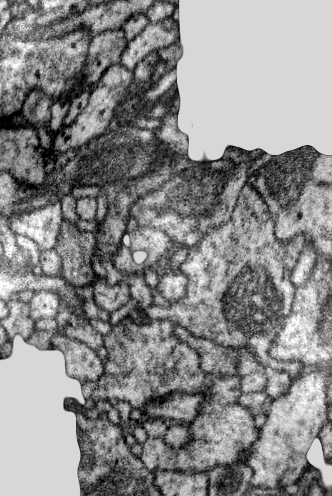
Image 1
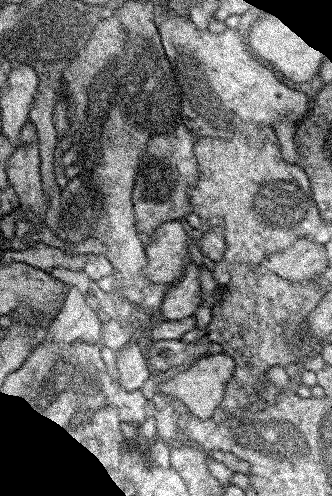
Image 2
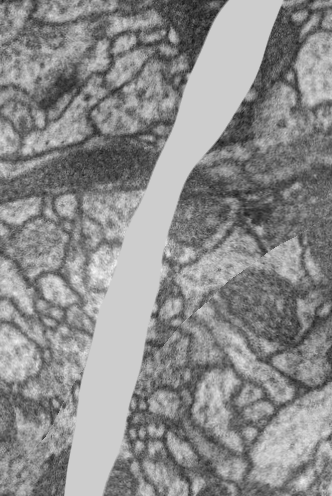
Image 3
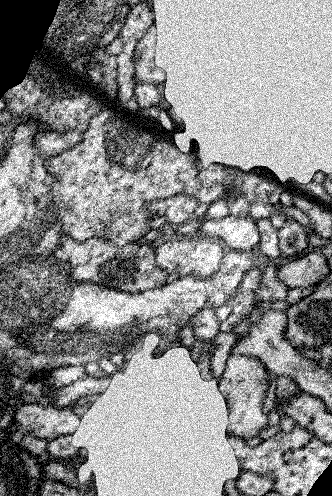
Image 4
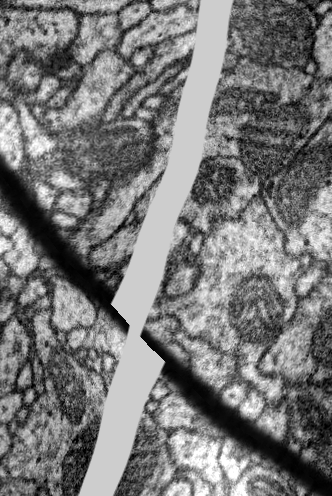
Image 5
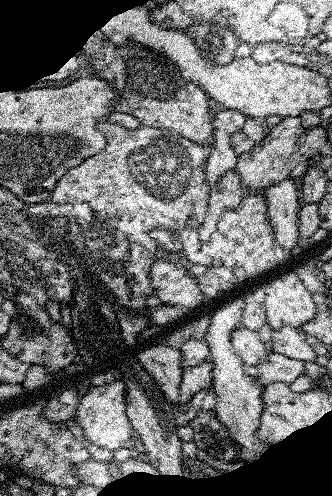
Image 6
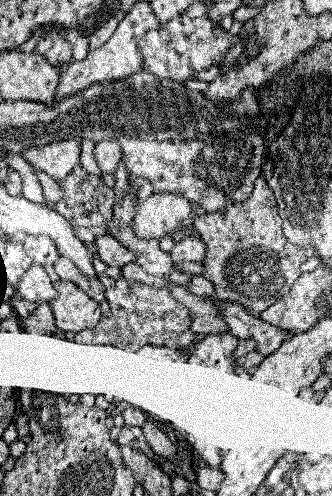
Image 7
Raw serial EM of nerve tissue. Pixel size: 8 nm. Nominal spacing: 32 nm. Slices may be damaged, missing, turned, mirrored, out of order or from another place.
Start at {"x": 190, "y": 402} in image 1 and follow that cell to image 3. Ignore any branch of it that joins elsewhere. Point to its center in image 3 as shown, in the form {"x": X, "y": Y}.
{"x": 161, "y": 403}

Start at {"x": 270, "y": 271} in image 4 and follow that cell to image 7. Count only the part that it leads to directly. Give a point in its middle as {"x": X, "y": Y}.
{"x": 52, "y": 192}

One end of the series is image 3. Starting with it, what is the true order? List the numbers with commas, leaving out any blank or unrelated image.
3, 7, 6, 1, 5, 2, 4

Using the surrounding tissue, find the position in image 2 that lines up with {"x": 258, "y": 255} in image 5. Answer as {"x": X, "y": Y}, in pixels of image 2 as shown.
{"x": 241, "y": 175}

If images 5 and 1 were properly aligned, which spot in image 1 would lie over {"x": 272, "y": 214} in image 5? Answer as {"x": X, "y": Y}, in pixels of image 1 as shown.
{"x": 264, "y": 196}

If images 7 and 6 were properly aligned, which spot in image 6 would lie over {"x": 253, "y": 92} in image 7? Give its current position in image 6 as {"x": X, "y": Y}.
{"x": 43, "y": 244}

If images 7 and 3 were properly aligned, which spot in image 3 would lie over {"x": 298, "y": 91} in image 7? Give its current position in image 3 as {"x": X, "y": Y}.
{"x": 295, "y": 172}

